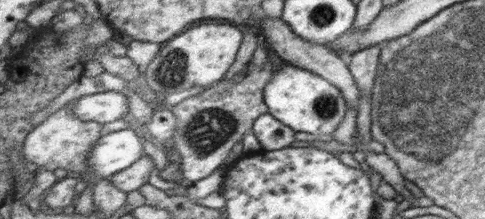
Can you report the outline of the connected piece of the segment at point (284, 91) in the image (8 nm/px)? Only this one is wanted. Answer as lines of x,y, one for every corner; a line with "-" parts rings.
295,64
273,71
271,81
264,86
263,99
267,112
280,123
291,127
295,132
310,135
331,135
342,121
346,110
345,99
335,84
328,83
315,72
307,68
296,67

